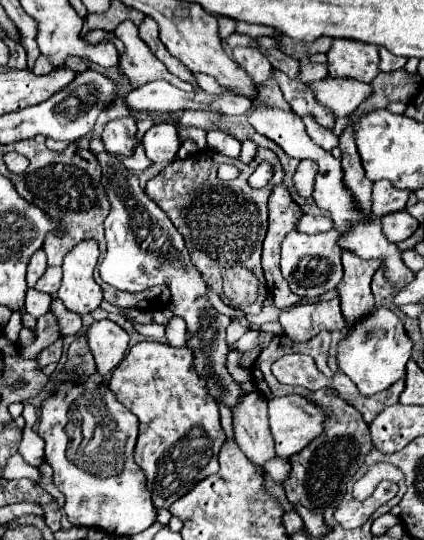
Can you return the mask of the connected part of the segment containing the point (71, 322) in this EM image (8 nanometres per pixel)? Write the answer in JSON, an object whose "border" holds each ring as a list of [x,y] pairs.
{"border":[[[52,299],[52,305],[50,305],[50,313],[54,313],[56,321],[58,321],[58,327],[60,327],[60,335],[62,337],[68,337],[68,335],[76,335],[82,327],[82,319],[80,315],[68,311],[64,307],[64,303],[60,303],[60,299]]]}

